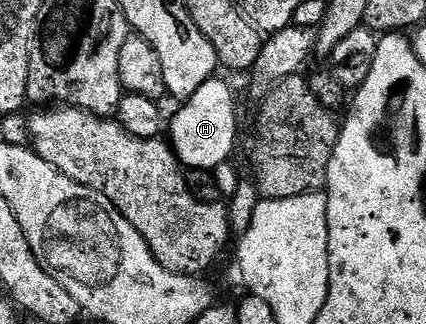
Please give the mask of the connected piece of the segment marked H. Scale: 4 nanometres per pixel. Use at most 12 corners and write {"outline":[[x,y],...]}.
{"outline":[[211,78],[168,124],[187,169],[218,167],[238,140],[234,92]]}

